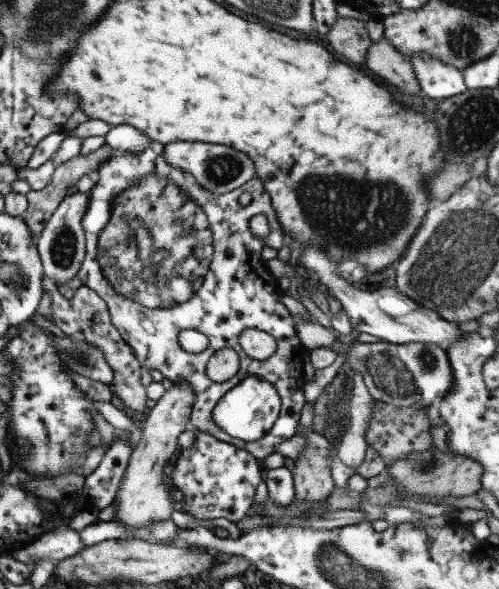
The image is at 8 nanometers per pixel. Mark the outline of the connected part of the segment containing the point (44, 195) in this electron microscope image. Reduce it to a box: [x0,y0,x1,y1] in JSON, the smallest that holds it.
[21,144,112,243]

